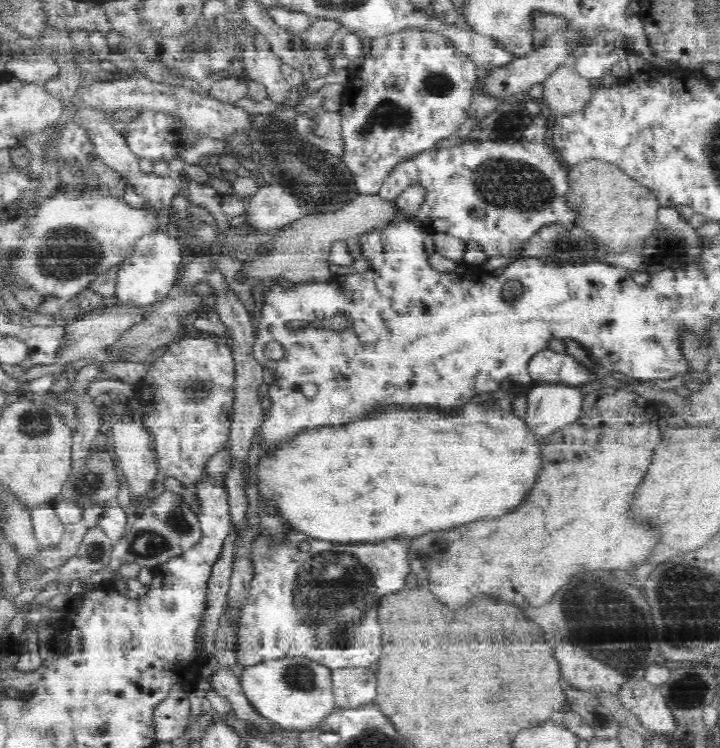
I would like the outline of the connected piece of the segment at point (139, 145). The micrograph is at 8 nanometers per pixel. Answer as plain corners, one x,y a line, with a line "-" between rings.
135,108
138,115
130,122
122,123
119,128
128,143
130,151
139,159
150,161
165,161
181,158
186,150
190,150
194,144
198,144
201,134
196,134
194,129
182,122
182,119
167,110
148,110
147,108

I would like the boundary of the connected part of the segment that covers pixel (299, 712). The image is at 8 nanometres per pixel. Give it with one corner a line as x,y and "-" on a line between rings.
279,657
237,669
246,699
254,711
275,723
278,729
295,732
314,728
320,720
335,712
331,671
305,657

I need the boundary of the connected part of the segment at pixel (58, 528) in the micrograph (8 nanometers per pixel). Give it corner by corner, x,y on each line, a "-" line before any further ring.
40,502
32,507
31,519
33,520
36,538
44,549
57,548
63,539
65,525
56,516
50,502

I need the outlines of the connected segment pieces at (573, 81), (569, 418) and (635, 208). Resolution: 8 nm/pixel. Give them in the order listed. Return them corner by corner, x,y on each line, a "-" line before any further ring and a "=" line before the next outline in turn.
567,61
558,66
542,80
543,98
548,103
552,116
562,116
566,112
574,112
582,108
582,104
590,98
590,81
586,80
=
535,381
527,392
523,426
538,444
542,444
562,426
578,420
582,398
577,386
=
590,159
576,165
570,165
570,168
567,170
567,180
569,183
569,188
567,189
564,201
566,201
568,210
572,211
575,215
574,225
582,228
582,230
586,231
586,233
592,236
592,238
596,238
596,244
599,245
599,248
608,248
608,250
612,252
632,251
635,253
642,253
644,248
644,240
652,234
658,236
658,234
654,233
654,230
659,225
657,220
657,211
659,207
658,201
656,201
654,195
651,195
650,191
647,191
647,189
642,187
640,184
634,183
634,180
631,180
618,168
614,168
612,165
602,163
598,160

